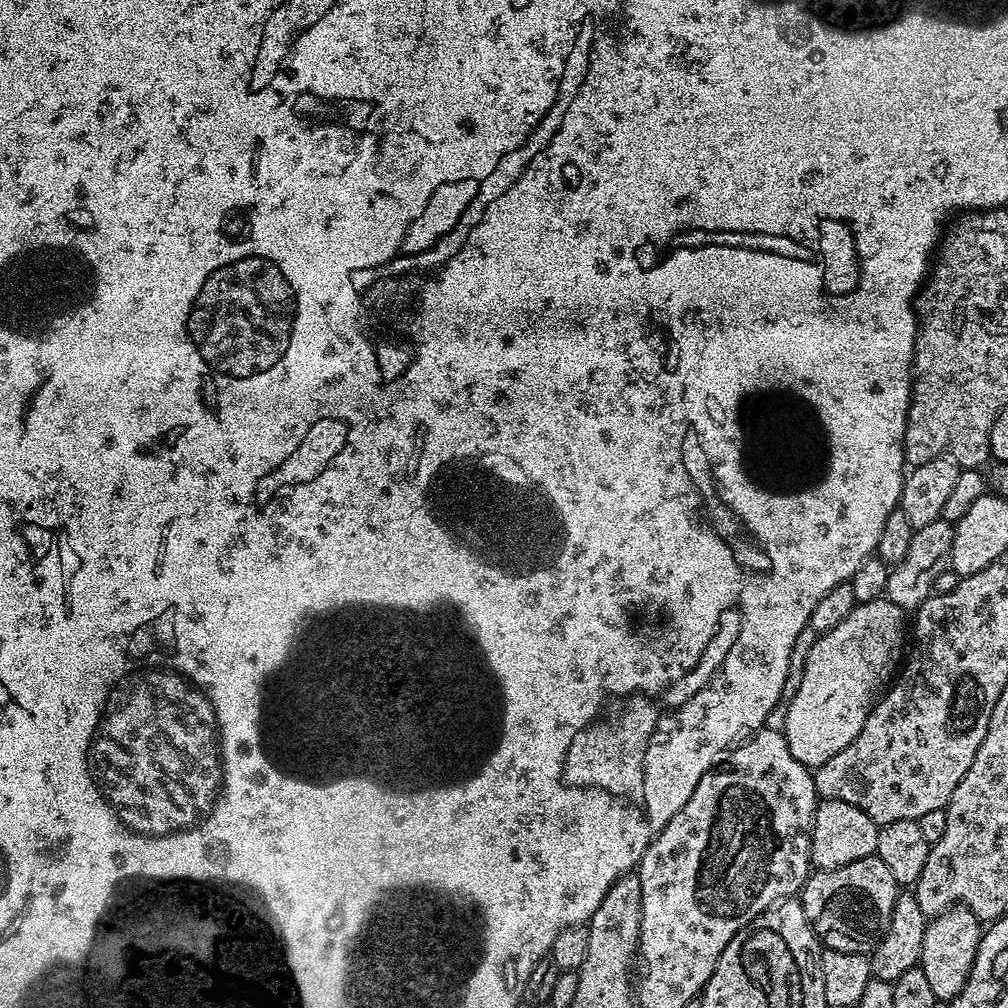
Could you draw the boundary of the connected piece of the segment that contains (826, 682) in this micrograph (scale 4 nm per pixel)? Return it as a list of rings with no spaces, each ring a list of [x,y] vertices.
[[[887,598],[857,603],[856,608],[850,610],[850,614],[846,614],[846,618],[838,622],[838,626],[834,626],[834,630],[815,637],[816,641],[804,660],[804,673],[796,684],[796,693],[784,712],[782,725],[790,754],[794,754],[794,758],[798,758],[798,762],[802,762],[809,770],[814,770],[822,766],[822,762],[834,758],[838,750],[846,750],[846,746],[850,746],[850,742],[854,742],[854,738],[862,734],[866,718],[901,667],[902,657],[906,652],[904,616],[905,609],[894,606],[894,602]]]

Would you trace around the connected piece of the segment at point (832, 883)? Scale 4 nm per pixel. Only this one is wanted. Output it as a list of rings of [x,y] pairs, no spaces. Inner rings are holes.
[[[877,856],[858,858],[858,862],[850,862],[846,866],[838,866],[834,870],[813,871],[805,882],[798,899],[804,906],[804,913],[814,930],[816,939],[824,948],[842,950],[850,954],[871,953],[872,949],[879,944],[884,933],[890,926],[890,914],[894,910],[898,885],[894,874],[890,874],[886,862]]]

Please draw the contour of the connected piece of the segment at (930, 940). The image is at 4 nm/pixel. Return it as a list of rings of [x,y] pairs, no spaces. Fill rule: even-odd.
[[[953,906],[929,919],[926,934],[922,938],[922,954],[918,966],[922,974],[926,974],[937,1001],[953,1000],[962,986],[966,986],[966,978],[970,978],[970,970],[978,954],[981,935],[981,920],[963,906]]]

